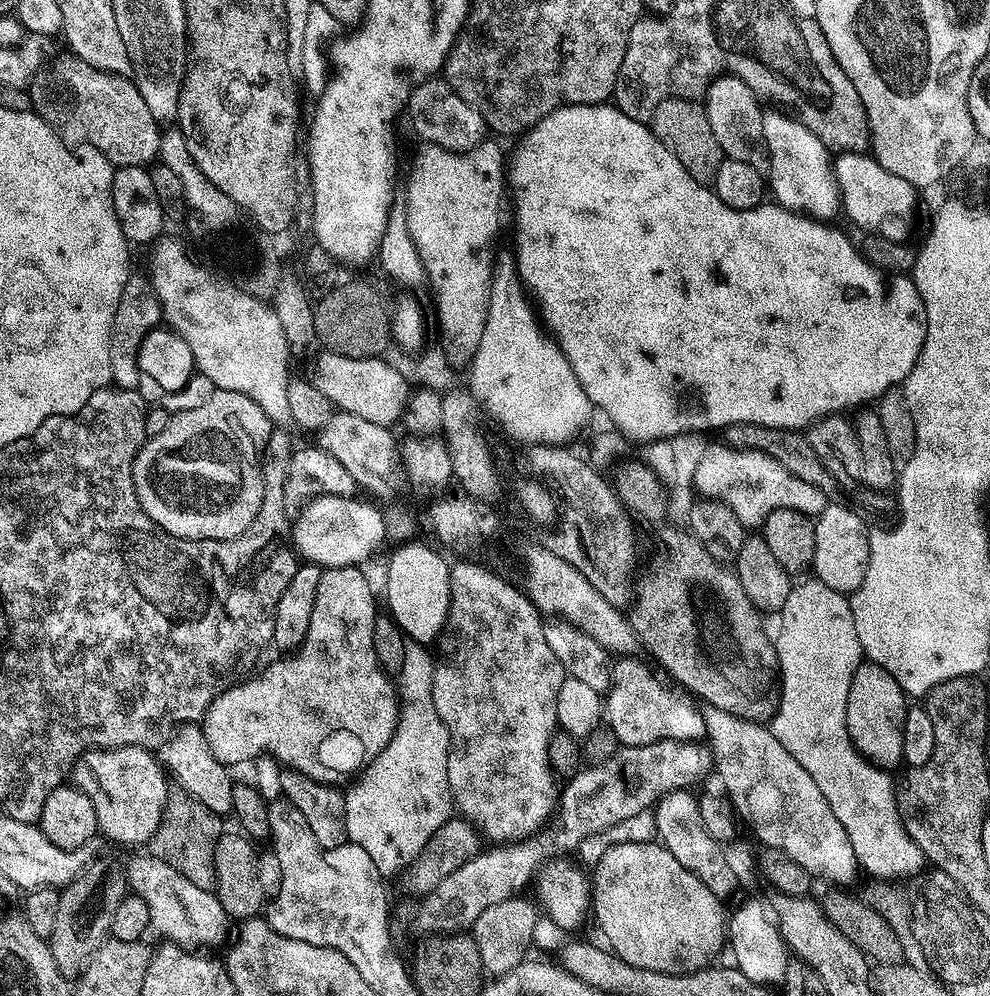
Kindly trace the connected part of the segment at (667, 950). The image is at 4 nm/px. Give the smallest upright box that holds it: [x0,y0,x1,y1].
[590,842,726,976]

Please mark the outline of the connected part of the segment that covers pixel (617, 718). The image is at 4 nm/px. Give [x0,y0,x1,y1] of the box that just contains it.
[606,660,704,746]

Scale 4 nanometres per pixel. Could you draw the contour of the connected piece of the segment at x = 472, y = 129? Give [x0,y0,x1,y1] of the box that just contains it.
[406,78,486,152]

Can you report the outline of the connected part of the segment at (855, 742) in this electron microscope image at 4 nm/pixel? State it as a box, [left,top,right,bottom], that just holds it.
[846,662,909,770]

